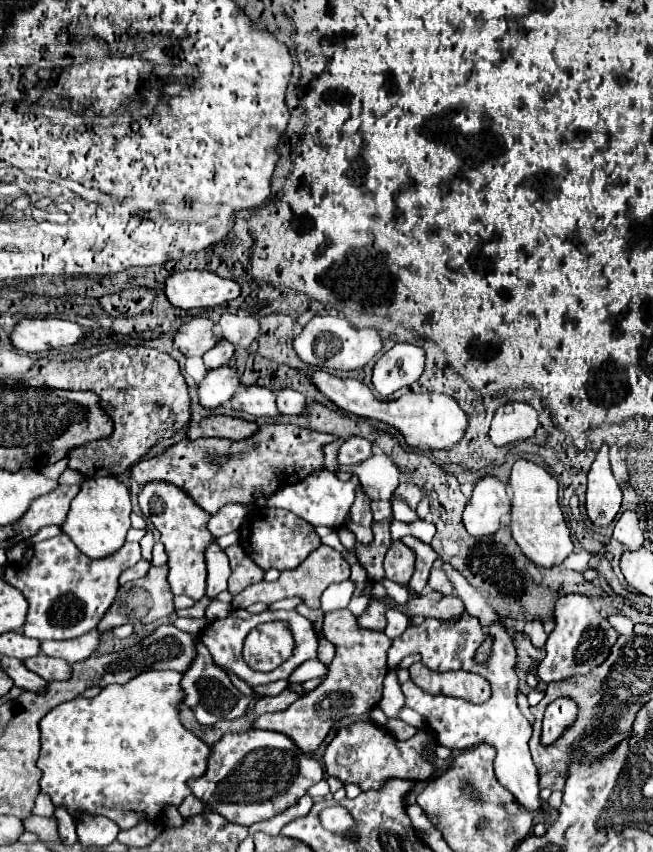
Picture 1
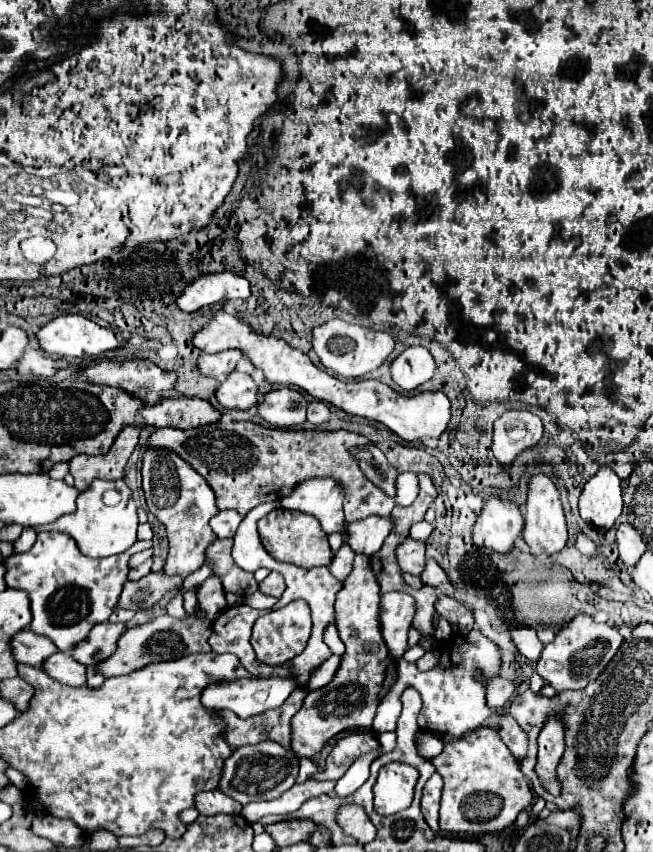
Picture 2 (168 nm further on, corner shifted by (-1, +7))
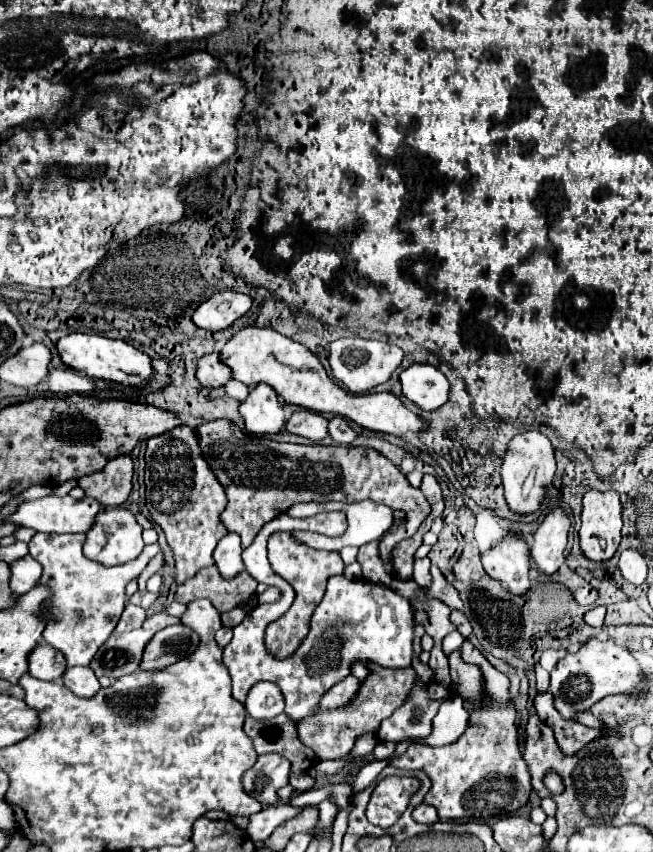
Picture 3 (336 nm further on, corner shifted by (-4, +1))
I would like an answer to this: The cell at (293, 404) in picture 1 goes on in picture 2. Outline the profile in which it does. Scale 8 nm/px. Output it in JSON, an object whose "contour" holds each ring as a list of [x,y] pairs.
{"contour":[[[318,400],[310,402],[308,408],[306,408],[306,420],[308,420],[310,424],[314,424],[314,426],[330,420],[330,410],[328,410],[328,406],[326,406],[324,402],[318,402]]]}

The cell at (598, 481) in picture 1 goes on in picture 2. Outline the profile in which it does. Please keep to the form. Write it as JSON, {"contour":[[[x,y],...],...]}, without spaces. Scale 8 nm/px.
{"contour":[[[602,464],[598,472],[584,484],[580,496],[580,516],[586,524],[602,528],[598,532],[606,532],[614,526],[620,512],[622,512],[620,478],[608,464]]]}

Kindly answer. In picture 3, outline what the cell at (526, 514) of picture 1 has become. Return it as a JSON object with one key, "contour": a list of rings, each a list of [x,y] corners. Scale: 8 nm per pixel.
{"contour":[[[555,508],[551,514],[545,516],[543,524],[533,534],[535,544],[531,548],[531,556],[537,562],[539,570],[547,576],[555,574],[561,568],[561,564],[565,562],[563,550],[567,544],[569,526],[571,526],[569,516],[565,516],[563,510]]]}

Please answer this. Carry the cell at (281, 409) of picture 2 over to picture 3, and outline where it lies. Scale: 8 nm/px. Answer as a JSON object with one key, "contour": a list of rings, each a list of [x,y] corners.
{"contour":[[[301,408],[301,410],[293,412],[285,430],[291,434],[297,434],[297,436],[303,436],[311,442],[321,442],[329,436],[327,424],[329,424],[329,420],[325,416],[319,416],[317,412],[309,412],[309,410]]]}

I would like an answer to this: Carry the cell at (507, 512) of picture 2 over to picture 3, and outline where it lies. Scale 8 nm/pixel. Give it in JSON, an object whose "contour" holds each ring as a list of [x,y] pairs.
{"contour":[[[509,534],[481,560],[485,572],[493,580],[501,582],[501,586],[509,590],[509,594],[525,596],[529,592],[529,548],[521,536]]]}

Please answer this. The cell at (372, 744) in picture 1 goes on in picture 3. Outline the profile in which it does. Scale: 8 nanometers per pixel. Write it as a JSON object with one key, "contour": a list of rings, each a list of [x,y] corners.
{"contour":[[[291,774],[289,778],[291,778],[291,780],[289,780],[289,784],[295,788],[295,792],[309,790],[309,788],[315,784],[315,780],[313,780],[309,774]]]}

